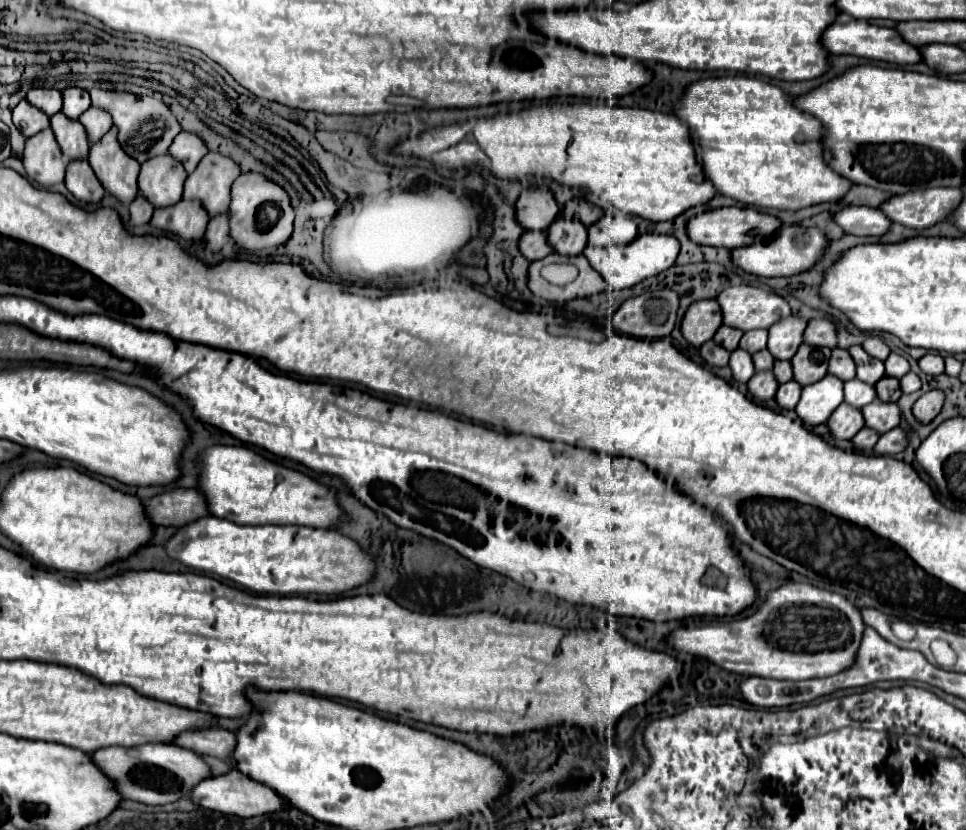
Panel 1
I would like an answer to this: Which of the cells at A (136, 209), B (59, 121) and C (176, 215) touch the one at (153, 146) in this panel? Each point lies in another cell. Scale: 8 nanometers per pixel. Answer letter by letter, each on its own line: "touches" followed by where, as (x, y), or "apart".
A: apart
B: apart
C: apart

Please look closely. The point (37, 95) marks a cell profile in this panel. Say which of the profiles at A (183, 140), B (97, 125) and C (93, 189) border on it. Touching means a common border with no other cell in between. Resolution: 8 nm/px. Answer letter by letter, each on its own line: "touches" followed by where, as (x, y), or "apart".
A: apart
B: apart
C: apart

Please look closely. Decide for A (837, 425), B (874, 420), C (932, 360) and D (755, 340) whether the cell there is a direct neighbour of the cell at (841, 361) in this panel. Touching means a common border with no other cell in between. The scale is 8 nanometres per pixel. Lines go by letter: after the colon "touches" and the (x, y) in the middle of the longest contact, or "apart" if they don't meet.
A: apart
B: apart
C: apart
D: apart

